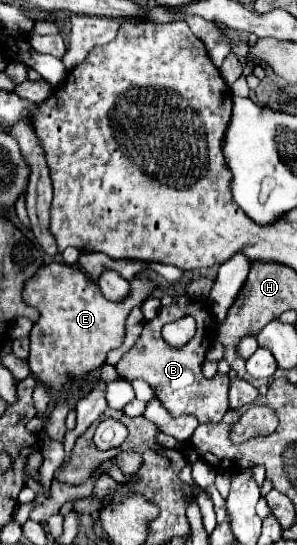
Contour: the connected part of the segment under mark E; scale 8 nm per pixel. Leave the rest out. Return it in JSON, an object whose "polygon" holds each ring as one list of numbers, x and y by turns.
{"polygon":[[58,262,40,266,40,270,36,270,36,274,24,282,24,304,30,304,40,312,40,320,30,332,32,374,36,374,36,378,48,388,66,392,72,386,68,374,74,374,76,380,82,380,90,372,98,370,104,364,106,354,122,346,124,322,130,310,148,300,154,290,154,280,140,272,130,280,128,298,112,302,104,298,98,284,80,272,78,266]]}

